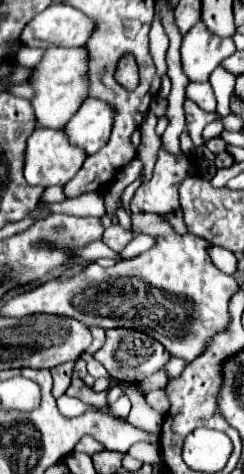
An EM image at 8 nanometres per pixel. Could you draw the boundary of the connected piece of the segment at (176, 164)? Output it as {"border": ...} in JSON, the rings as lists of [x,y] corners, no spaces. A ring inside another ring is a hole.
{"border":[[[166,149],[158,151],[158,161],[152,171],[152,179],[142,183],[132,201],[132,213],[172,213],[180,207],[178,203],[178,187],[190,175],[196,175],[200,165],[196,159],[186,157],[184,153],[172,155]]]}

